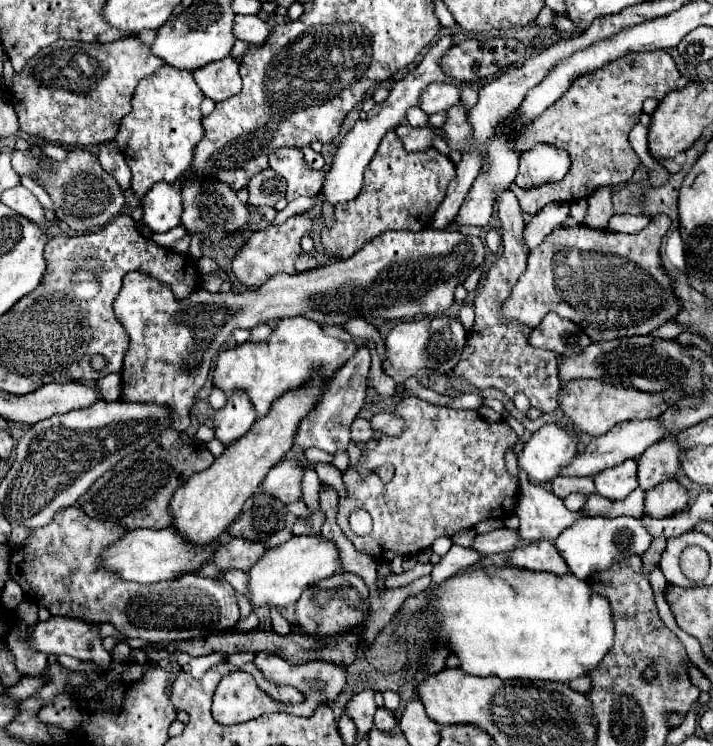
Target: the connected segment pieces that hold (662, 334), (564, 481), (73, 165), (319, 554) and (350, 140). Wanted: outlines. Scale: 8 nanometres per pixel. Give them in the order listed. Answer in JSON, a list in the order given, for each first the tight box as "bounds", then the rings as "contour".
[{"bounds":[650,321,688,339],"contour":[[[674,321],[667,322],[654,330],[650,335],[654,338],[674,339],[682,332],[687,332],[688,329],[676,324]]]},{"bounds":[552,476,596,498],"contour":[[[558,476],[552,480],[552,492],[558,498],[564,498],[572,492],[586,492],[586,494],[596,494],[592,478],[568,478],[568,476]]]},{"bounds":[34,148,126,232],"contour":[[[70,148],[64,162],[46,158],[40,164],[34,182],[40,184],[52,198],[56,218],[76,232],[92,232],[102,228],[114,216],[118,216],[126,202],[124,190],[118,186],[118,182],[108,172],[104,172],[100,160],[84,148]]]},{"bounds":[250,536,340,608],"contour":[[[294,536],[278,548],[270,548],[250,570],[250,594],[256,604],[274,604],[278,608],[292,606],[300,594],[318,580],[330,578],[340,568],[340,552],[332,540],[322,536]]]},{"bounds":[322,36,453,206],"contour":[[[444,36],[442,40],[438,40],[436,46],[430,48],[430,52],[422,58],[420,66],[414,68],[406,78],[402,78],[400,82],[394,84],[394,88],[390,90],[390,96],[382,102],[382,104],[376,104],[370,112],[368,112],[368,118],[366,120],[358,120],[354,124],[354,128],[344,136],[344,140],[340,142],[338,146],[338,152],[334,156],[334,162],[332,162],[332,168],[328,170],[326,174],[326,180],[324,180],[324,186],[322,186],[322,198],[326,202],[330,202],[332,206],[336,204],[342,204],[342,202],[350,202],[354,200],[360,190],[362,190],[362,174],[364,174],[364,168],[368,166],[368,162],[372,160],[378,144],[380,144],[380,138],[390,130],[390,128],[396,128],[400,126],[402,122],[406,122],[406,110],[410,106],[418,106],[418,96],[424,92],[424,88],[432,82],[448,82],[453,83],[453,79],[446,76],[442,70],[440,70],[440,64],[438,60],[446,54],[446,50],[452,46],[452,38],[450,36]]]}]

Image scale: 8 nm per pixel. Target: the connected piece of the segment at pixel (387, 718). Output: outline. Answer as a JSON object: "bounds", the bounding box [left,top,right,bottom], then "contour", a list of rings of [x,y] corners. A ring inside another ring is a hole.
{"bounds":[374,706,398,730],"contour":[[[384,706],[378,708],[374,715],[374,724],[380,728],[380,730],[390,730],[398,725],[398,722],[394,715],[386,710]]]}

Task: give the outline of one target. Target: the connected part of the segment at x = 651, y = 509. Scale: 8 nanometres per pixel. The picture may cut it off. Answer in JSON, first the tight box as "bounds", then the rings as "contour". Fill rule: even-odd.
{"bounds":[646,478,688,516],"contour":[[[674,478],[646,492],[646,514],[648,516],[672,516],[680,508],[686,508],[686,504],[688,504],[688,492]]]}

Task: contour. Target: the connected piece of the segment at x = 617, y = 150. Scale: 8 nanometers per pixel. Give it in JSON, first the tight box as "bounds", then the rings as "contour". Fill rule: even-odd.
{"bounds":[496,50,680,216],"contour":[[[666,50],[638,52],[634,58],[634,68],[630,62],[632,56],[616,58],[598,70],[578,76],[564,96],[556,100],[554,106],[546,108],[538,120],[516,124],[516,112],[512,112],[496,126],[496,134],[512,134],[514,128],[514,150],[518,154],[528,152],[536,144],[552,144],[564,148],[572,158],[572,166],[560,182],[550,182],[528,190],[516,186],[514,182],[510,184],[522,212],[534,216],[550,202],[576,202],[580,198],[588,198],[602,186],[618,186],[632,178],[640,158],[632,150],[628,134],[640,120],[642,102],[650,96],[660,102],[668,92],[676,90],[680,72]]]}

